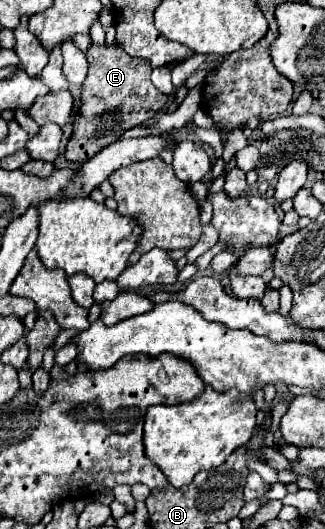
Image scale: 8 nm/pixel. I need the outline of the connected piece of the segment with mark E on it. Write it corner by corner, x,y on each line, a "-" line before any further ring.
92,43
86,57
88,57
90,69
82,83
82,95
80,95
82,119
74,121
74,131
72,131
66,151
64,151
64,157
70,163
84,163
86,159
94,157
104,147
112,145
112,143
106,143
106,137
120,139
122,131
128,131
128,129
152,119
152,115
162,111
168,101
168,97
162,95
152,85
152,81
150,81
152,67
148,65
148,61
130,57
118,43
114,43
114,45

